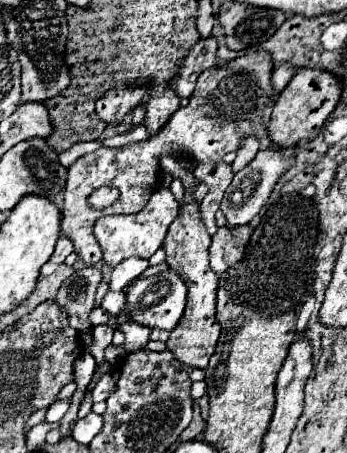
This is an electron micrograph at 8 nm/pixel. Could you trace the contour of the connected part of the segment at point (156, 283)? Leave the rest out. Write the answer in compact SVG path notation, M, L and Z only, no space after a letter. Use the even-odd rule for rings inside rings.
M171 268L157 276L135 278L129 286L123 288L123 292L125 292L125 304L121 310L125 310L125 312L129 310L131 320L137 324L171 332L183 316L183 308L185 308L185 300L187 300L187 286L181 280L181 276L177 276L177 272L173 272Z

